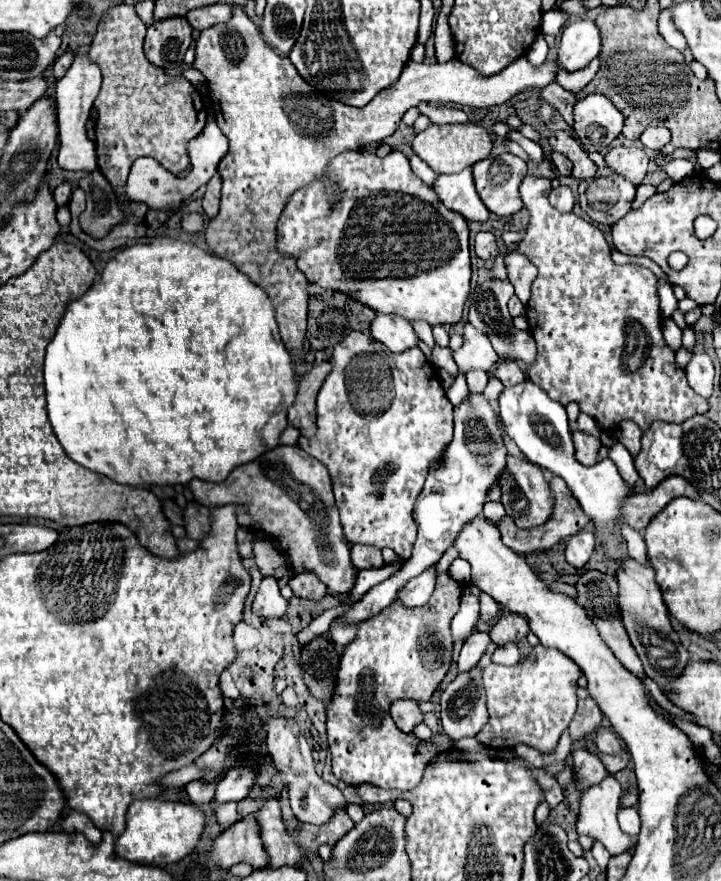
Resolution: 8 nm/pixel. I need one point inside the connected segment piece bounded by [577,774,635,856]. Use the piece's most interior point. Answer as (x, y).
(598, 807)

